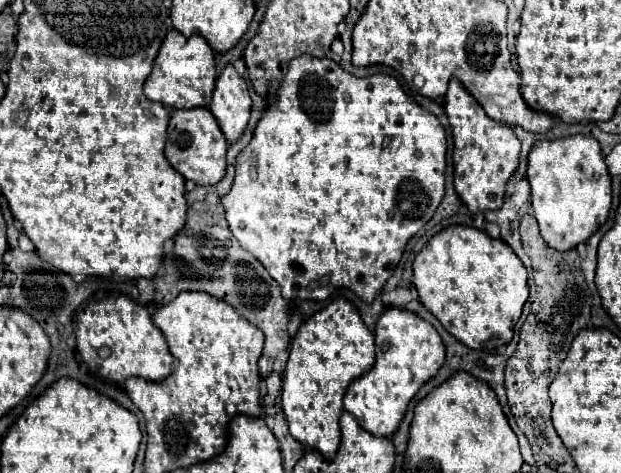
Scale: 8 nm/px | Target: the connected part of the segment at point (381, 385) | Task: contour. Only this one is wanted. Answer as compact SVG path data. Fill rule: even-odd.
M386 307L376 323L376 363L370 371L348 385L344 409L358 417L370 433L388 437L398 429L410 399L444 363L444 345L438 331L408 309Z

